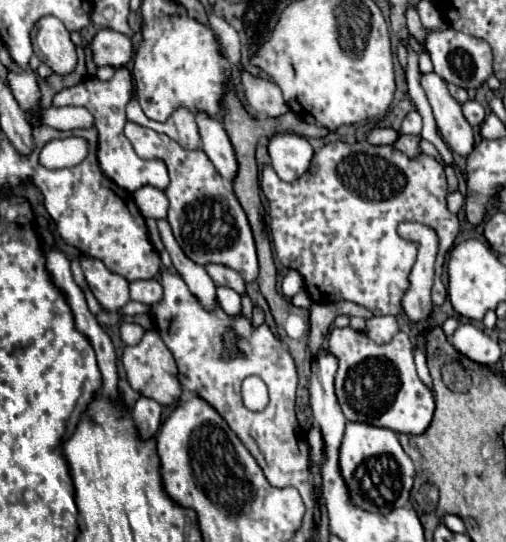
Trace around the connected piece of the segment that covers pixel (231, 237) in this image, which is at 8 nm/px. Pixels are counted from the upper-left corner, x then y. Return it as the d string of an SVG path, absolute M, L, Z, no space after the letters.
M126 123L126 137L142 159L160 159L166 163L170 175L170 185L166 187L166 197L170 201L166 219L186 257L198 265L226 265L242 273L242 279L246 283L256 281L258 259L246 213L238 203L232 185L220 179L220 173L212 167L206 153L202 149L184 151L166 135L160 135L146 127L136 127L136 123Z

